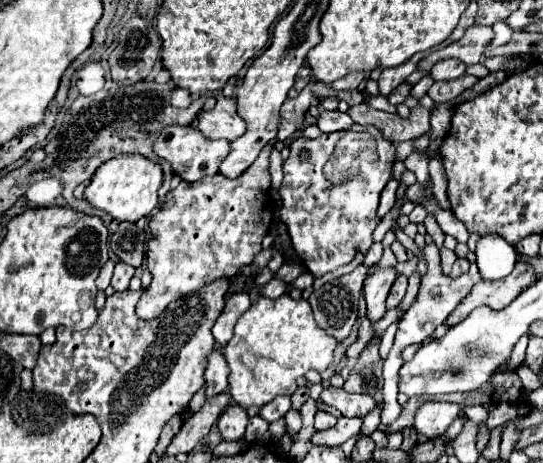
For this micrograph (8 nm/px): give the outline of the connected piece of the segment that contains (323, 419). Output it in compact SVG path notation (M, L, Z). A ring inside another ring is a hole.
M317 412L317 416L315 416L315 428L317 430L327 430L327 428L335 426L335 422L337 422L337 418L329 412Z

